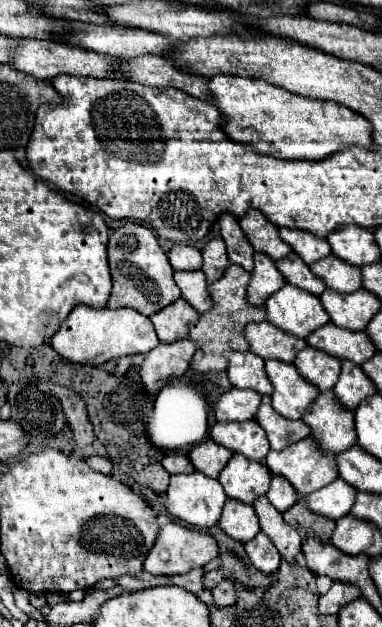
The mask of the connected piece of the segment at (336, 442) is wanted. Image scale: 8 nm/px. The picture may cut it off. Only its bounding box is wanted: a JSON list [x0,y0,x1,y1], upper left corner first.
[302,392,356,456]

